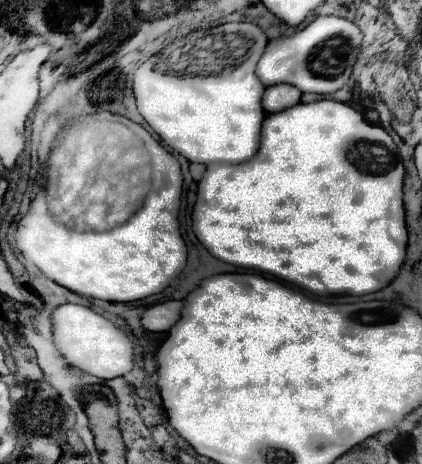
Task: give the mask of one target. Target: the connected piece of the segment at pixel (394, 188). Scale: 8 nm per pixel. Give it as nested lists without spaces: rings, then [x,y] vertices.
[[[301,102],[285,112],[267,114],[257,156],[241,164],[209,164],[205,176],[193,208],[193,232],[219,260],[273,274],[319,296],[379,292],[397,278],[405,262],[403,158],[393,138],[383,128],[367,124],[349,104]]]

